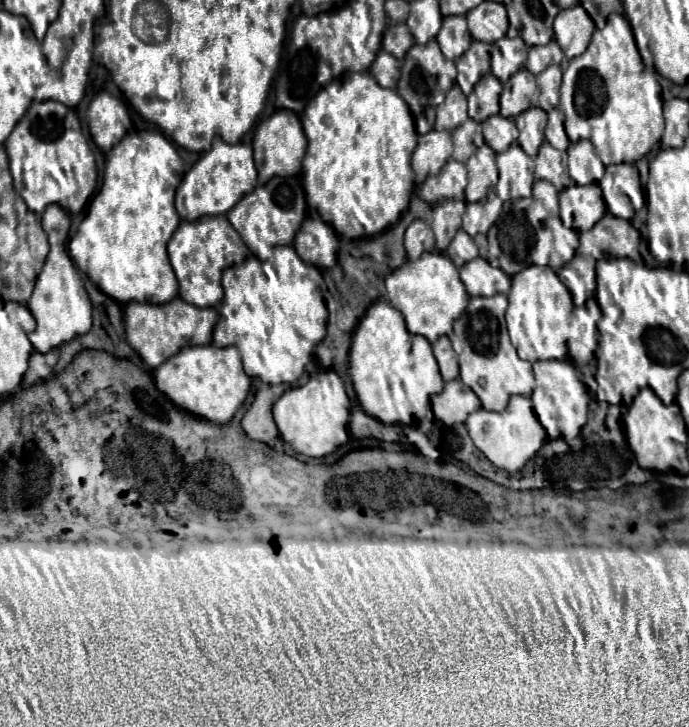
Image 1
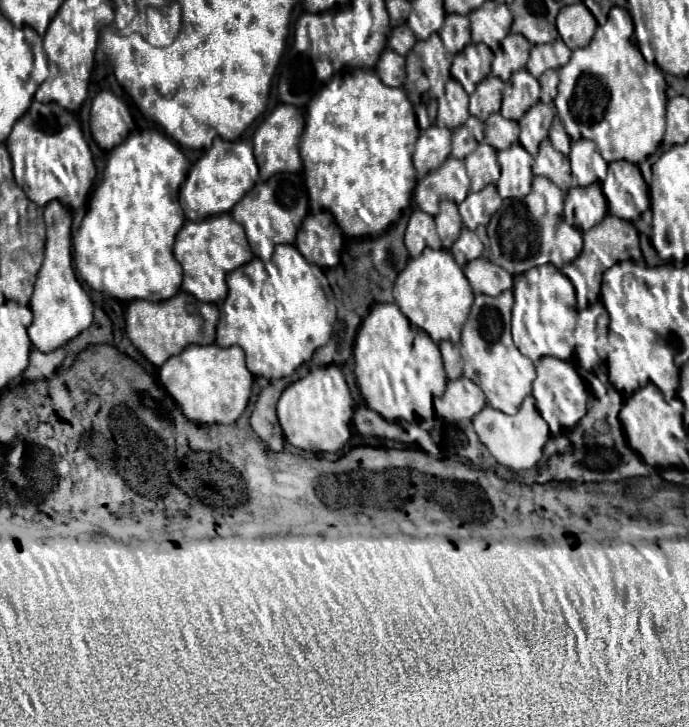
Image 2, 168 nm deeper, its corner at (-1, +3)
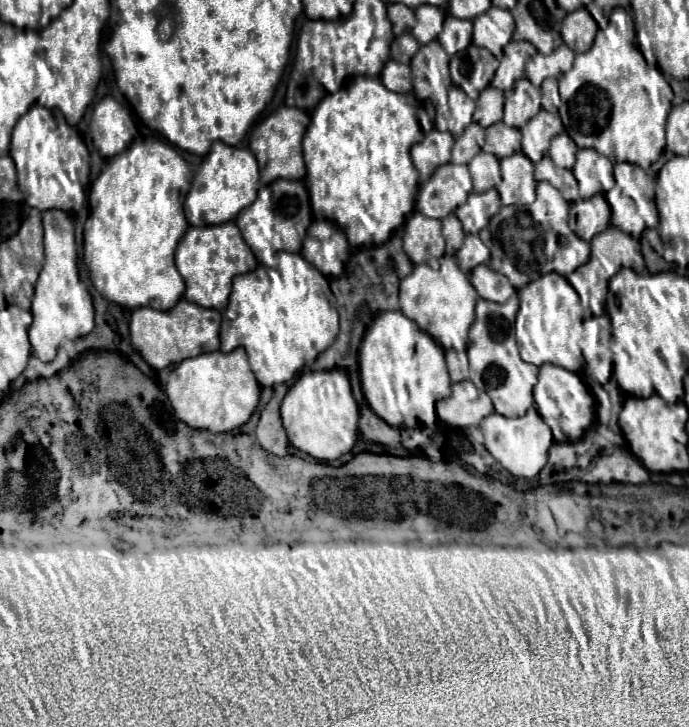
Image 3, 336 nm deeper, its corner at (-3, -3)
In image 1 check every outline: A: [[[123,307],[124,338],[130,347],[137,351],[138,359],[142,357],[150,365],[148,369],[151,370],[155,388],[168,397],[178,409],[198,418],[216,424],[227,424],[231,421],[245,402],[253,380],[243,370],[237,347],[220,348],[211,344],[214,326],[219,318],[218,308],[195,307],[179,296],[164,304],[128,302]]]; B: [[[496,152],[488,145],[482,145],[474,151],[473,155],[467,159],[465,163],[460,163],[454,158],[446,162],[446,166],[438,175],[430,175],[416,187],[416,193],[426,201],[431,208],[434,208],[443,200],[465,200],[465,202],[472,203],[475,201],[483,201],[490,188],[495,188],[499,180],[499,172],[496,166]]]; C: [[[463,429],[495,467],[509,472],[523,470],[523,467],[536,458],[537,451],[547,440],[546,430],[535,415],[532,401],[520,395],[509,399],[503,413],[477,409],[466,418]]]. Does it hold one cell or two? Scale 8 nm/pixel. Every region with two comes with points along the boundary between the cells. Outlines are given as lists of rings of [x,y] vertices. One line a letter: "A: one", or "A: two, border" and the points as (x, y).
A: two, border (210, 344), (190, 344), (184, 346), (156, 367), (150, 369)
B: two, border (465, 163), (467, 170), (467, 182), (464, 190), (465, 199)
C: one

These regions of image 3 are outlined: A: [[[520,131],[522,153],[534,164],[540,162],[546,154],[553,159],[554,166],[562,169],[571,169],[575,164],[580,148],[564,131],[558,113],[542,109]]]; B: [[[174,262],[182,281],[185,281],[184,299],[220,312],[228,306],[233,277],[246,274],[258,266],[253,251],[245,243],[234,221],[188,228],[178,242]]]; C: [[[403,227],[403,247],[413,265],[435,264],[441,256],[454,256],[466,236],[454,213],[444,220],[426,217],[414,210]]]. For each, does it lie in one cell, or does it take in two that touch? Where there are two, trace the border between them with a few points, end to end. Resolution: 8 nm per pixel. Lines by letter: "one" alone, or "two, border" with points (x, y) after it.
A: two, border (564, 131), (561, 131), (551, 139), (548, 153)
B: one
C: two, border (442, 221), (441, 235), (445, 242), (444, 251), (446, 253)

